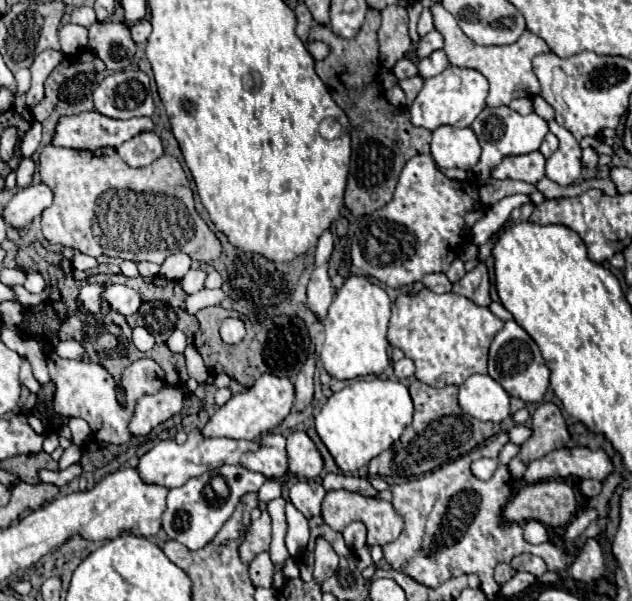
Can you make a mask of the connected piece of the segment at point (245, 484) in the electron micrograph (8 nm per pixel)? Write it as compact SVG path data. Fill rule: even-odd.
M222 465L214 471L208 471L200 477L190 479L182 487L170 489L166 499L166 511L162 515L162 529L166 535L188 549L202 549L206 543L214 539L214 535L220 531L220 527L232 517L234 507L238 505L240 497L248 491L258 491L267 478L260 473L252 473L240 465ZM222 479L226 491L216 491L214 481Z

